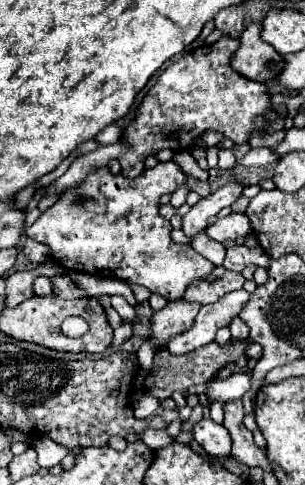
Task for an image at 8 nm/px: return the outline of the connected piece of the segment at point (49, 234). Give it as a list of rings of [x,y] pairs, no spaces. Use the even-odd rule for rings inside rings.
[[[173,160],[161,162],[155,168],[145,170],[135,180],[123,178],[123,174],[113,176],[109,168],[99,168],[91,172],[81,186],[67,190],[55,206],[41,212],[39,220],[31,228],[27,228],[25,234],[49,246],[55,262],[71,272],[113,276],[129,284],[145,286],[167,300],[179,300],[195,280],[207,274],[207,270],[213,270],[213,264],[205,260],[201,254],[197,254],[191,246],[173,242],[171,222],[159,216],[159,198],[163,194],[175,192],[183,182],[187,182],[187,176]]]

